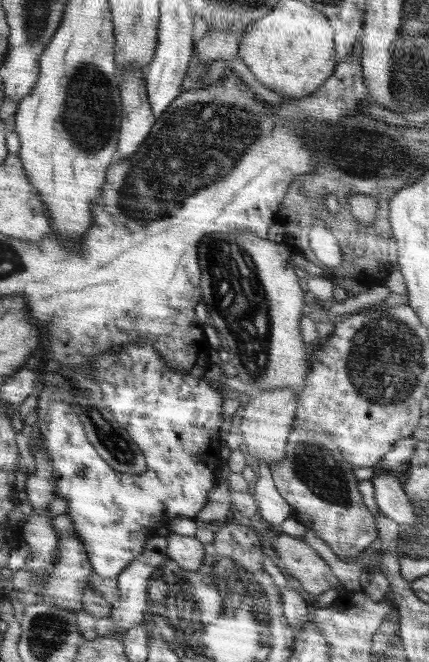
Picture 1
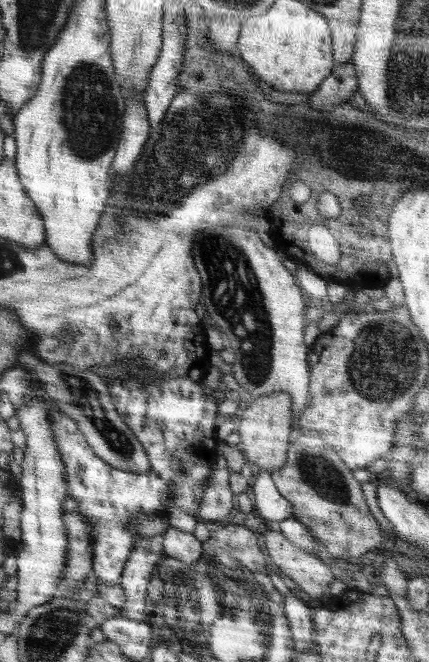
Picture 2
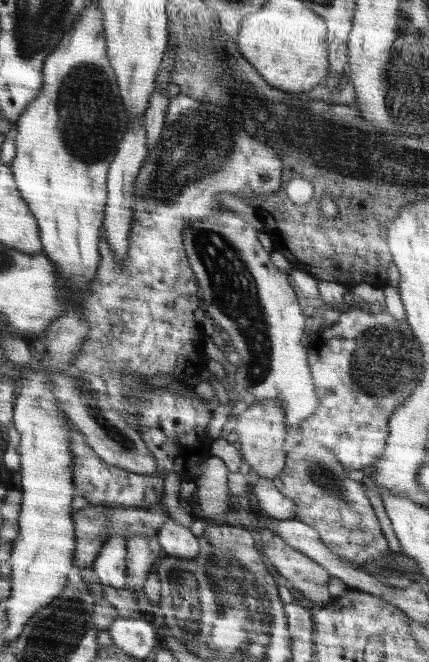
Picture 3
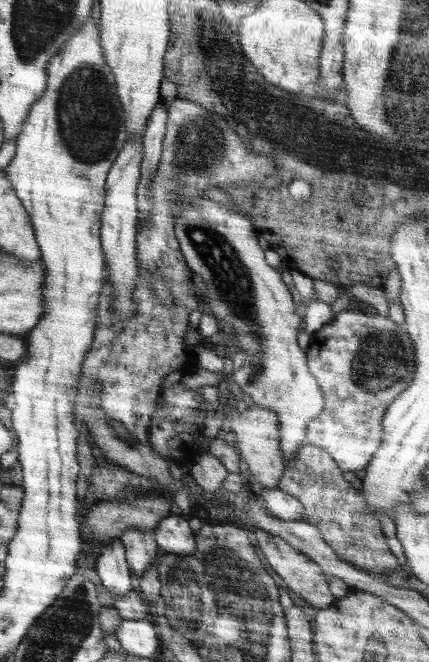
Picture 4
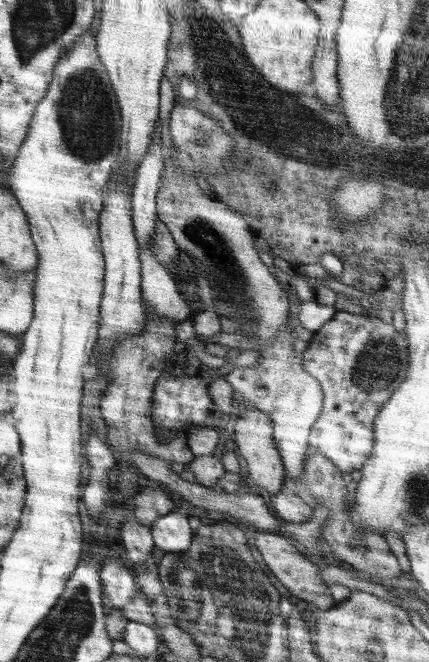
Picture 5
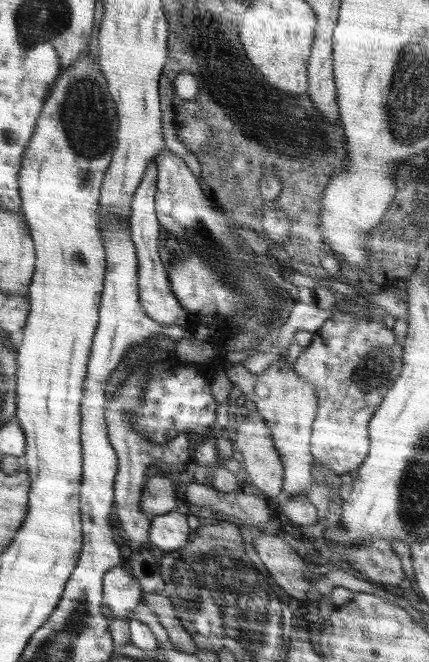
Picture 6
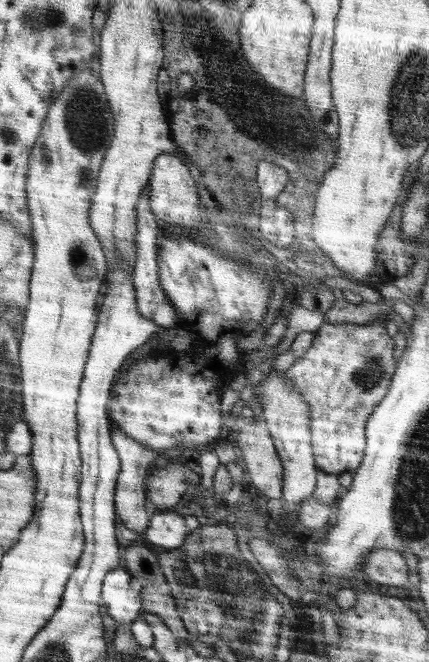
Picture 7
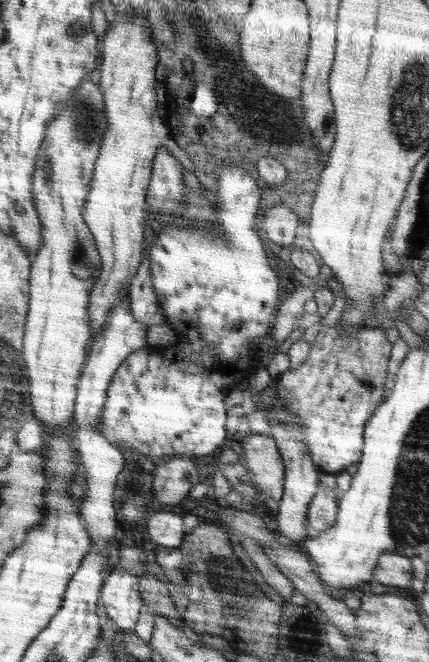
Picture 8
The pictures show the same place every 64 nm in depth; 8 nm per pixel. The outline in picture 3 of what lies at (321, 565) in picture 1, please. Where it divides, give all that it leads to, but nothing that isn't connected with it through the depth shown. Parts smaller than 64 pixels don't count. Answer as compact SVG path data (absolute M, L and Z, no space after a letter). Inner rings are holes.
M259 527L255 532L265 554L278 573L312 602L324 606L332 596L328 593L331 575L304 553L284 543L272 530Z

